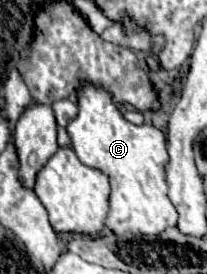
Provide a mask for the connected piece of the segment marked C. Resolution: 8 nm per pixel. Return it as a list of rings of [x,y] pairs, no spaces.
[[[86,84],[78,92],[78,108],[78,116],[66,130],[80,162],[100,170],[110,180],[112,194],[106,228],[114,234],[162,234],[166,228],[176,226],[178,214],[166,186],[166,136],[154,126],[136,126],[124,120],[112,96],[94,84]]]

